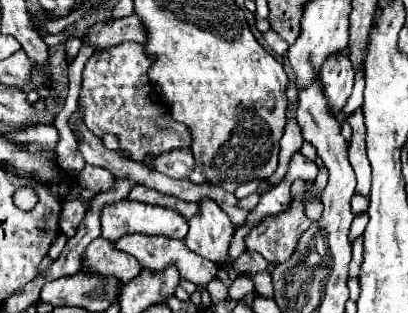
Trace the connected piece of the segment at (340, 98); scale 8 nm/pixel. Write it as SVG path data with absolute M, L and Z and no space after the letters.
M338 53L338 57L330 57L320 71L320 83L330 105L330 113L340 119L342 107L346 105L354 85L354 69L350 59L342 53Z

